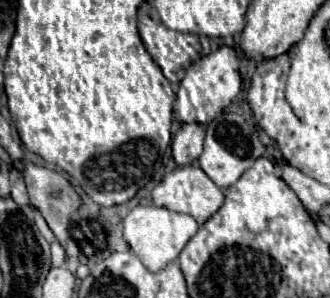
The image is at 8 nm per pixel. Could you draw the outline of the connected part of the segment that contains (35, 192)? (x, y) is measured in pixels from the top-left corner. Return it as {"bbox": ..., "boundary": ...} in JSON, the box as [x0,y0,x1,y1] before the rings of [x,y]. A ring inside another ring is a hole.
{"bbox":[24,163,80,243],"boundary":[[[26,163],[24,181],[28,185],[30,203],[40,211],[56,239],[62,243],[62,237],[68,235],[68,219],[80,205],[78,193],[60,173],[34,163]]]}

